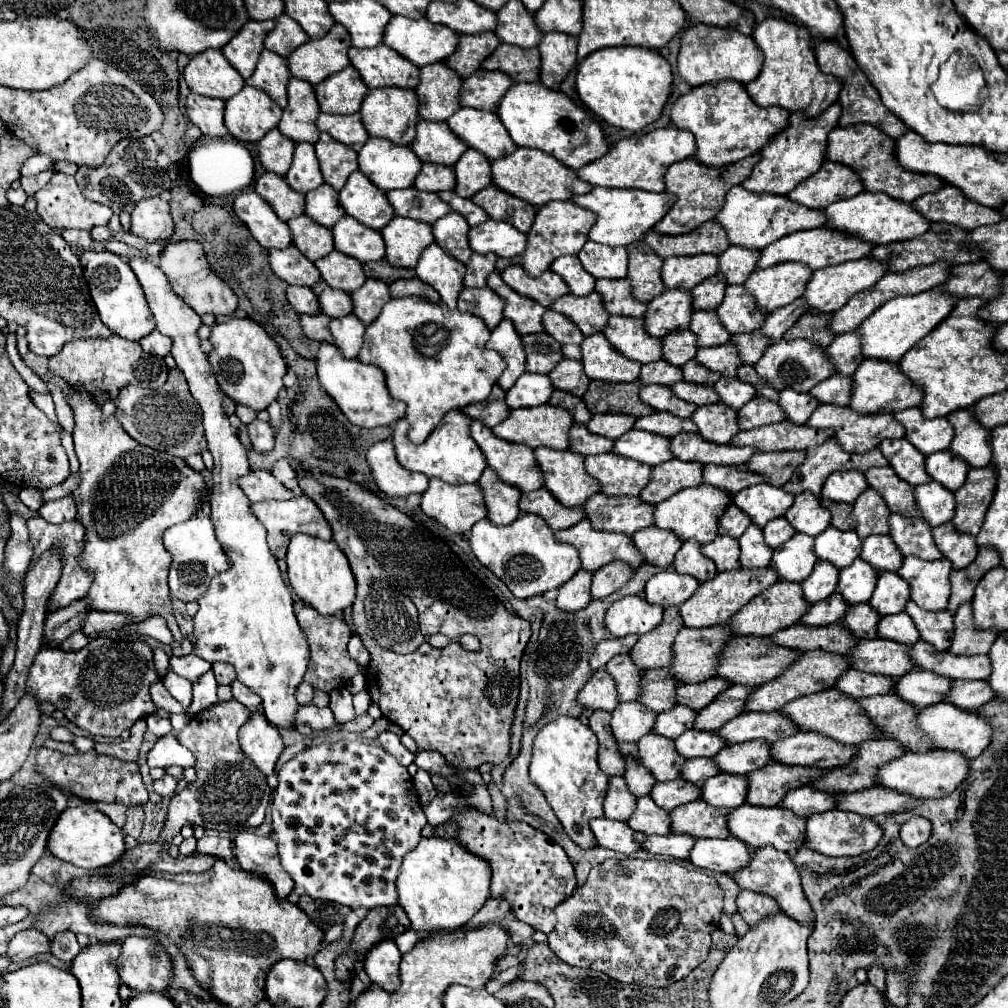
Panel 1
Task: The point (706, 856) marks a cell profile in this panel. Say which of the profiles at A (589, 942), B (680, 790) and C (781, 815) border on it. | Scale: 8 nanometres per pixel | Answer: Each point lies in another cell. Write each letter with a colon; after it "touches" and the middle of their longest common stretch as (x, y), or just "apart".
A: touches (701, 869)
B: apart
C: touches (744, 841)

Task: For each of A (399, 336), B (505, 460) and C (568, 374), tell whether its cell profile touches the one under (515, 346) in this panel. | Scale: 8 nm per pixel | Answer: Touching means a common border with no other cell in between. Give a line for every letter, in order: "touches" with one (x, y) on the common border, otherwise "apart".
A: touches (497, 352)
B: apart
C: apart

